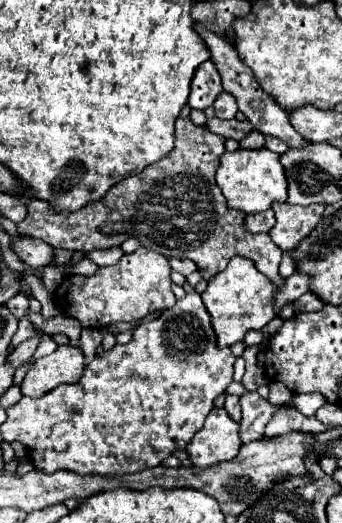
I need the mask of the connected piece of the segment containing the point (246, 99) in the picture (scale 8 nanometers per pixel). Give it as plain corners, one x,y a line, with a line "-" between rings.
194,21
194,31
204,39
208,51
212,53
210,59
212,59
212,63
216,65
216,69
218,69
218,73
222,77
224,91
228,91
230,95
236,97
238,109
248,117
248,121
254,125
254,129
264,133
264,135
272,135
272,137
282,139
284,143
288,143
288,147
304,147
304,145
308,145
308,141
302,139
300,133
294,131
294,127
292,127
292,123
288,119
288,113
282,107
276,107
276,101
270,95
264,95
264,91
260,91
260,85
256,83
252,71
248,71
248,67
244,67
244,63
240,63
240,57
236,55
232,43
228,43
220,35
212,35
212,31
208,31
204,25
200,25
196,21

